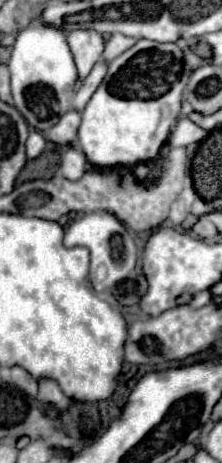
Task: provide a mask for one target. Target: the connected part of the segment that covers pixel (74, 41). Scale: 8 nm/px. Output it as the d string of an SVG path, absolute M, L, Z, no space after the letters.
M71 31L67 33L67 43L77 65L77 75L79 79L85 79L93 65L101 59L105 41L97 31Z

